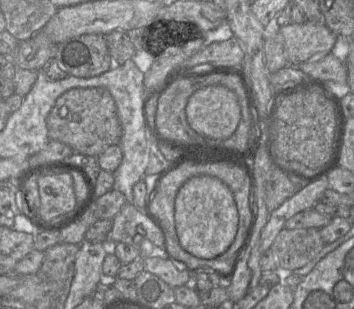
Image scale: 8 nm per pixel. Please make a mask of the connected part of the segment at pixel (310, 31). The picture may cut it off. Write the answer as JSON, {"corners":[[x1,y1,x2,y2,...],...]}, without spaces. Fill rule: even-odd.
{"corners":[[321,20,278,27,278,35,284,41,288,64,293,66,330,53,337,39]]}

